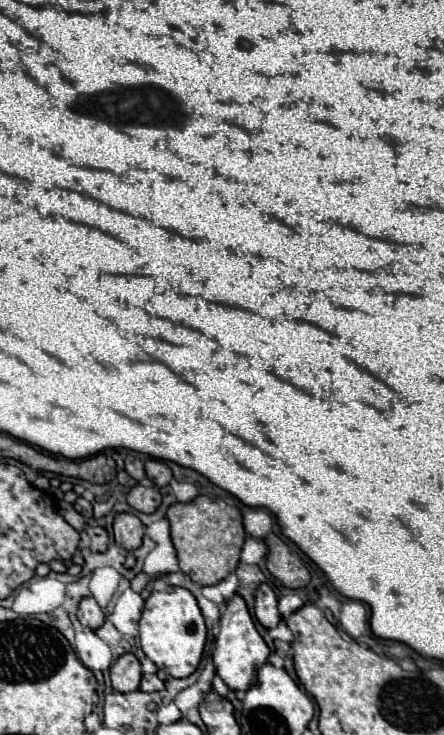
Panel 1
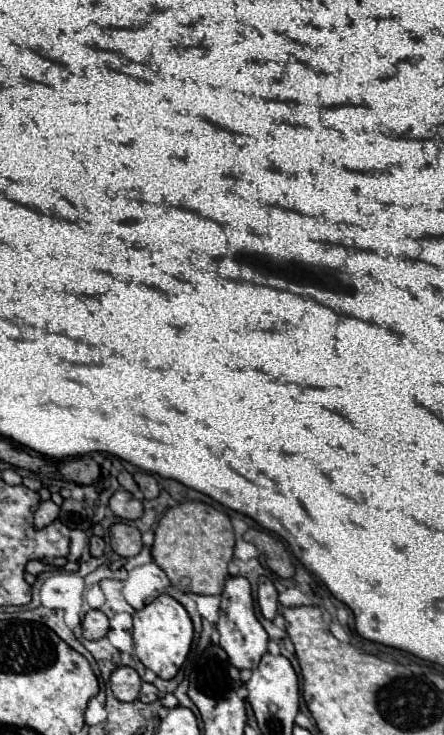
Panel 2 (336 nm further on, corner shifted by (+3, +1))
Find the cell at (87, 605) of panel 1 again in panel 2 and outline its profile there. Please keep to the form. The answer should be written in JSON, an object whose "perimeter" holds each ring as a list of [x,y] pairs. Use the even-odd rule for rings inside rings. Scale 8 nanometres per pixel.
{"perimeter":[[[90,609],[86,613],[86,617],[82,619],[82,631],[84,631],[84,637],[90,639],[90,641],[106,637],[106,633],[108,633],[108,617],[98,609]]]}

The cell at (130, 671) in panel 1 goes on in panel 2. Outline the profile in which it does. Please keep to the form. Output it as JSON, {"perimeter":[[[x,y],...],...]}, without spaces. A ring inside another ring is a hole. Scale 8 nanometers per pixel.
{"perimeter":[[[122,665],[110,675],[112,693],[120,701],[136,701],[140,693],[140,685],[142,685],[142,679],[132,667]]]}

